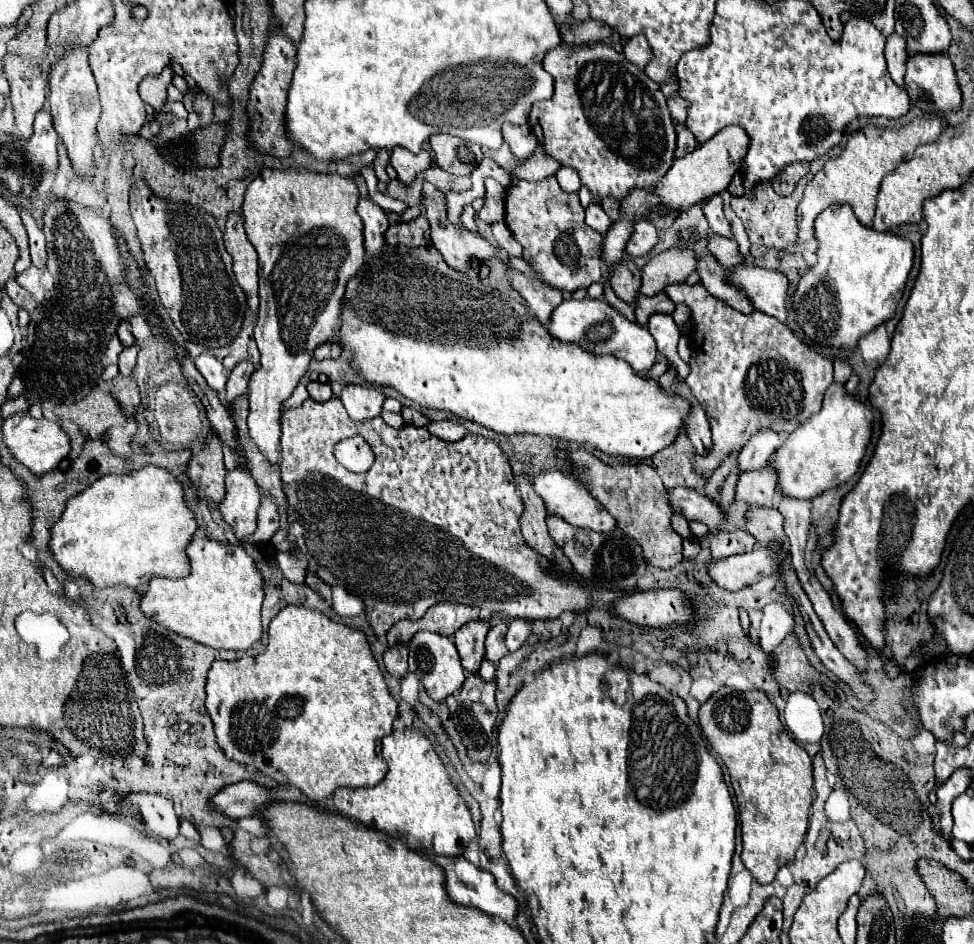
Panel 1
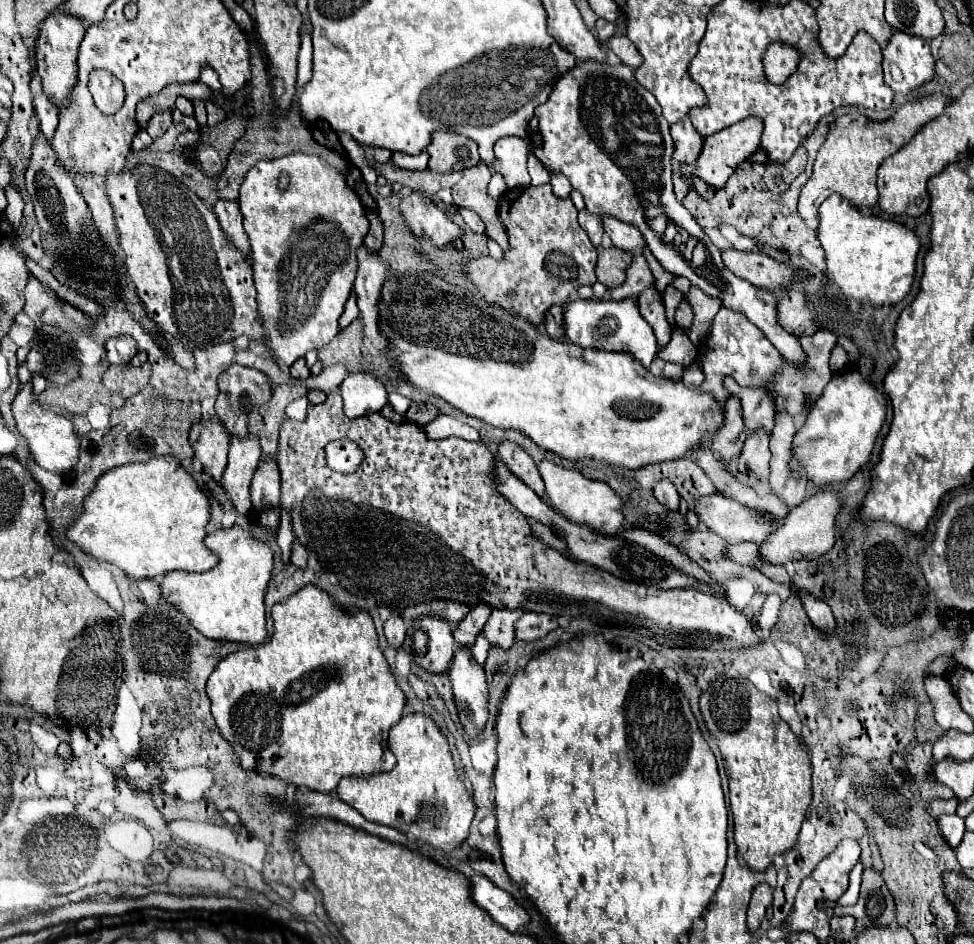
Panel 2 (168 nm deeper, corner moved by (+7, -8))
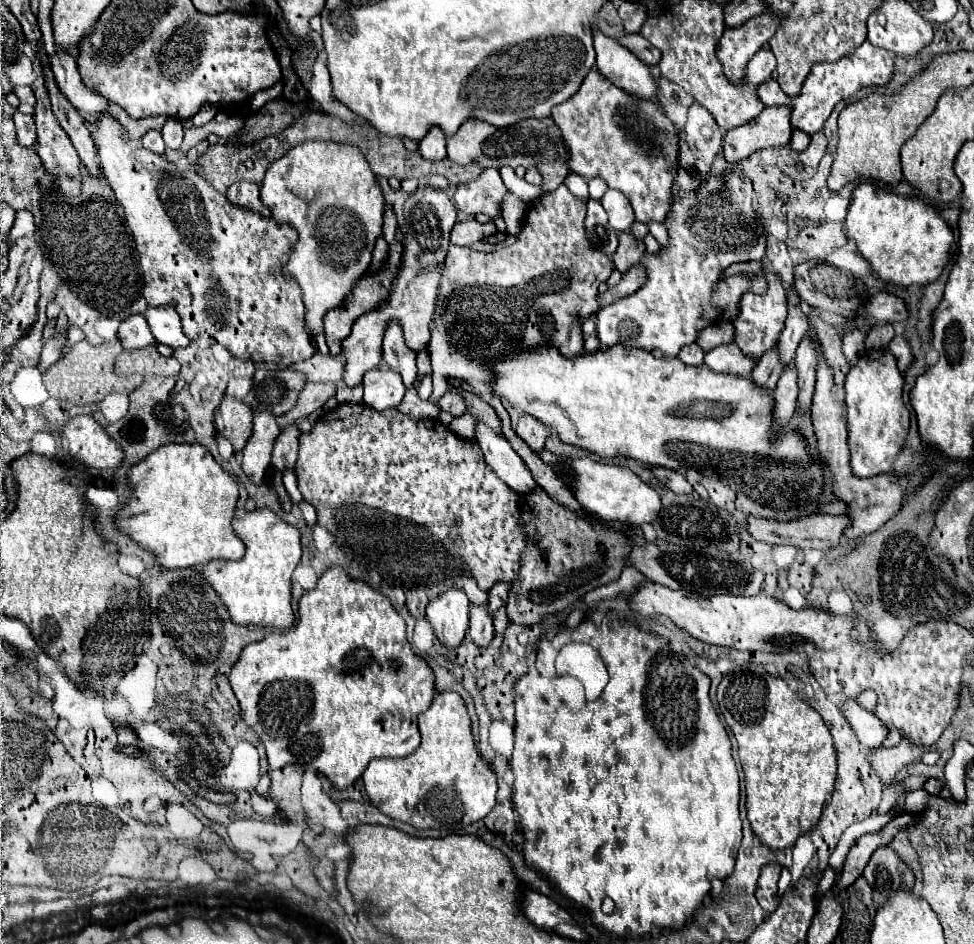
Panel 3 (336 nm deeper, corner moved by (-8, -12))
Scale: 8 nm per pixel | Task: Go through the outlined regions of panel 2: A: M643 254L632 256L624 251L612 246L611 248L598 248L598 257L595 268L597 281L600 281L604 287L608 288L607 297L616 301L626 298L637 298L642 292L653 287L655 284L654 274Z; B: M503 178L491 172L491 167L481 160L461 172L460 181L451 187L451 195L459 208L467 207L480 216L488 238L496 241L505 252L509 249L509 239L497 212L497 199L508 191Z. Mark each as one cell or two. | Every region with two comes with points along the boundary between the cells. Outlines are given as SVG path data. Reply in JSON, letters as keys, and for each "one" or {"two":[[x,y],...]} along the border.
{"A":{"two":[[633,256],[631,262],[626,267],[623,282],[608,290]]},"B":{"two":[[492,172],[485,188],[486,192],[496,201]]}}

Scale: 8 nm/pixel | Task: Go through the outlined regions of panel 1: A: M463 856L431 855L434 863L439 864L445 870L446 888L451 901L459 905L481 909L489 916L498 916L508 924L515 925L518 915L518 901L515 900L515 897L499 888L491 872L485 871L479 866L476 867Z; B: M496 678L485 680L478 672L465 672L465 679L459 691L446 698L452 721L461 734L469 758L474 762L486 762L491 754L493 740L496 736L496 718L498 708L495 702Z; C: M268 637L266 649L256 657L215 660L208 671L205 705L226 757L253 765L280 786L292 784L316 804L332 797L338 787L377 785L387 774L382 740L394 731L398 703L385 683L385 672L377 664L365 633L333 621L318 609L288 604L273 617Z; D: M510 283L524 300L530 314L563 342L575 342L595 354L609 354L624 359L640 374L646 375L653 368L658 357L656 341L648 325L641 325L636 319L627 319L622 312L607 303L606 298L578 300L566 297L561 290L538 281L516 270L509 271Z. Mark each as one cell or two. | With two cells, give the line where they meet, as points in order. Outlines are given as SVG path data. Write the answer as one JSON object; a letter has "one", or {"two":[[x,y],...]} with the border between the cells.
{"A":"one","B":"one","C":"one","D":{"two":[[565,296],[551,312],[546,326]]}}

